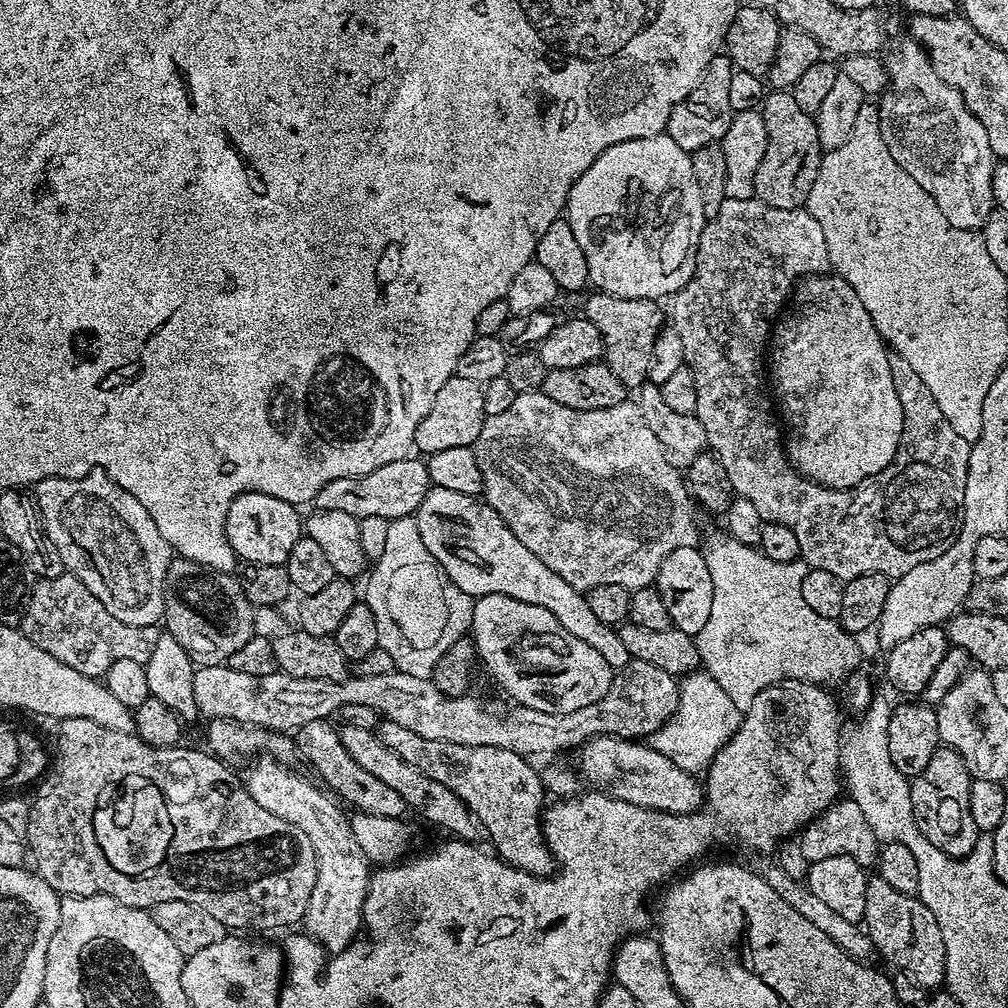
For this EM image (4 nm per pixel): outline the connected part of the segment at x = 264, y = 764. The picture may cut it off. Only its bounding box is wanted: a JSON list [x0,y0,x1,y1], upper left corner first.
[242,754,370,954]

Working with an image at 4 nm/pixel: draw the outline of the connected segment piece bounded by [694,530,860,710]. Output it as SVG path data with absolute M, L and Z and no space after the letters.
M724 530L714 533L702 544L702 551L706 566L710 566L714 602L710 602L710 618L706 626L702 626L694 638L696 649L703 671L712 676L718 686L722 686L722 691L736 708L747 708L750 693L755 694L769 684L778 684L782 680L802 680L809 684L832 686L835 680L859 669L856 668L860 664L857 637L847 632L839 622L814 614L814 610L810 610L810 606L806 606L806 601L802 599L802 578L806 578L809 569L803 560L774 562L766 558L759 547L738 542Z

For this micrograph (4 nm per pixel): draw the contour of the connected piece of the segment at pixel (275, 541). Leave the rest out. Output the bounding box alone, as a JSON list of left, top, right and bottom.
[226,492,302,565]

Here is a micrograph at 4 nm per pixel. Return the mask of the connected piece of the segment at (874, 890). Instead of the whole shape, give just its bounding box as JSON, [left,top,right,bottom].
[862,874,946,990]

